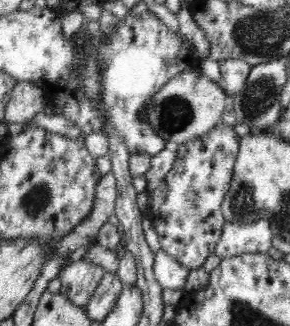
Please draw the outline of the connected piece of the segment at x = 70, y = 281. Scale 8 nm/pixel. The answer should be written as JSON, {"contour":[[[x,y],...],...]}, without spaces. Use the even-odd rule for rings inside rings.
{"contour":[[[80,258],[60,270],[60,293],[77,307],[85,308],[106,270],[87,259]]]}

